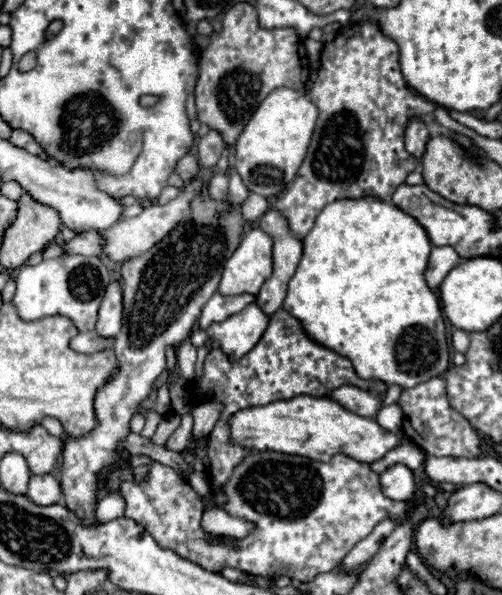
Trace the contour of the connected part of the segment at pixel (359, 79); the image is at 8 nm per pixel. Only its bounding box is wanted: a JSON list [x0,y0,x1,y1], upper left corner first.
[276,20,434,240]

